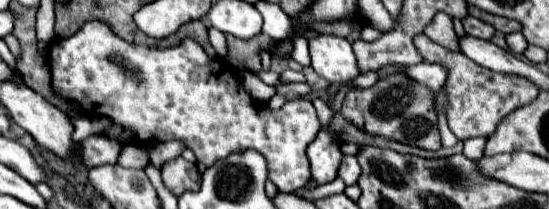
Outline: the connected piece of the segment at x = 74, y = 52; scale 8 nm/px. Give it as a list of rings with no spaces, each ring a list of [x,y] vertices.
[[[89,21],[73,37],[57,39],[55,43],[51,43],[47,59],[51,67],[51,85],[55,87],[55,95],[59,95],[59,99],[69,99],[69,103],[75,103],[87,115],[111,119],[113,123],[131,131],[131,137],[127,137],[125,141],[111,139],[107,135],[91,135],[81,141],[77,157],[85,167],[117,163],[123,145],[131,141],[145,147],[159,141],[165,143],[181,139],[185,147],[195,153],[197,163],[205,167],[211,167],[211,163],[225,159],[235,151],[253,149],[263,153],[263,157],[267,159],[267,177],[281,193],[295,193],[311,179],[305,149],[321,129],[313,103],[307,97],[289,99],[277,111],[269,109],[267,103],[257,105],[257,101],[245,91],[237,71],[233,71],[235,67],[225,59],[211,59],[193,39],[183,39],[183,43],[175,47],[131,45],[117,37],[111,27],[107,27],[107,23]]]

